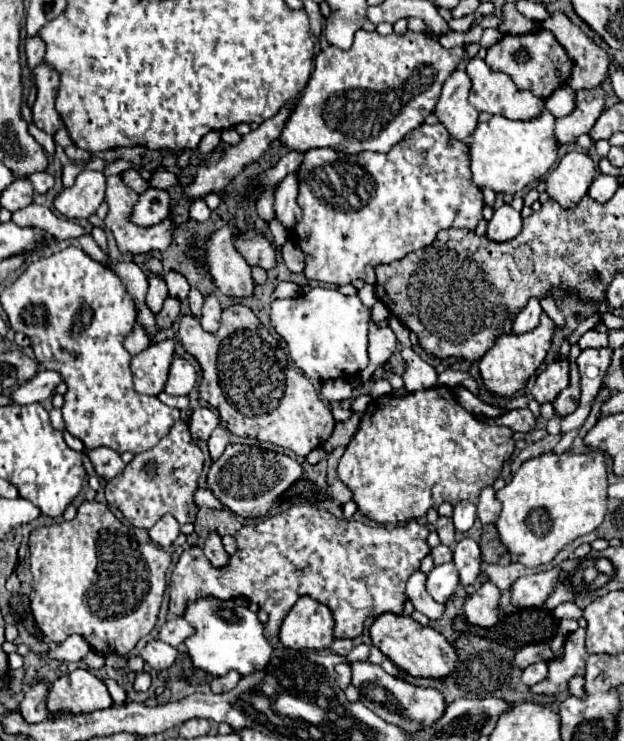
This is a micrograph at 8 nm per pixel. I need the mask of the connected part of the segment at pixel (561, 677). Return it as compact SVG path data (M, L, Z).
M585 629L573 631L563 649L561 659L551 659L549 661L549 673L547 677L539 683L533 685L531 691L535 695L559 695L567 689L567 683L575 675L585 675L585 661L589 653L585 649Z

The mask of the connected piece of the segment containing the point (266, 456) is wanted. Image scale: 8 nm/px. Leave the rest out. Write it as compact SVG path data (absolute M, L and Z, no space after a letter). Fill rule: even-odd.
M227 445L223 455L211 465L207 483L213 495L233 513L243 517L263 517L271 509L273 501L291 487L301 473L301 465L287 455L267 453L249 445Z

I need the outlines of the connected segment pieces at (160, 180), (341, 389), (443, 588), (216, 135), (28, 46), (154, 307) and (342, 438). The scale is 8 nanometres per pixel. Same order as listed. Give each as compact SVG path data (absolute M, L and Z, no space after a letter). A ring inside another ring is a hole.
M155 171L149 179L149 185L155 187L155 189L167 189L171 185L177 183L177 175L169 173L169 171Z
M329 379L327 383L323 383L321 393L329 403L339 403L353 397L353 387L343 379Z
M443 563L443 565L437 565L427 575L425 589L437 603L445 603L449 595L455 591L457 583L459 583L459 571L455 563Z
M209 131L209 133L201 139L201 143L199 143L197 149L199 149L203 155L207 155L207 153L211 153L219 143L221 143L221 133L219 133L219 131Z
M39 35L31 37L25 43L25 51L27 51L27 63L29 63L29 67L35 67L45 57L45 41Z
M161 277L149 278L146 295L146 303L153 315L157 315L162 309L163 303L168 296L167 285Z
M353 413L353 417L351 417L349 421L337 423L333 435L323 443L323 449L325 449L327 453L331 453L331 451L333 451L335 447L339 447L339 445L345 447L345 445L351 441L351 437L357 433L359 421L361 421L361 415L359 415L359 413Z

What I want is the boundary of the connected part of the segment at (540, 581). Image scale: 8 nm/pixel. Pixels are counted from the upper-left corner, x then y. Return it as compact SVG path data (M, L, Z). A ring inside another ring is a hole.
M557 569L541 571L535 575L519 577L511 585L511 603L515 607L543 607L545 599L555 589L555 579L559 577Z

